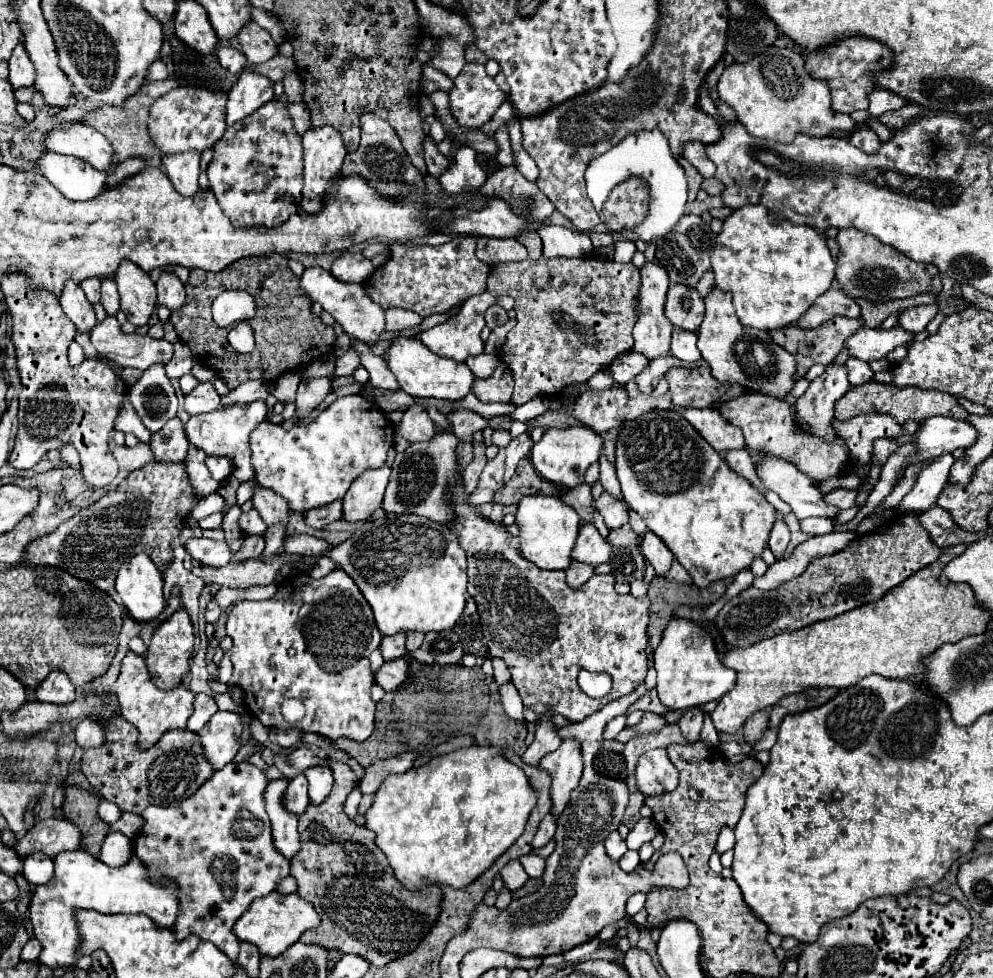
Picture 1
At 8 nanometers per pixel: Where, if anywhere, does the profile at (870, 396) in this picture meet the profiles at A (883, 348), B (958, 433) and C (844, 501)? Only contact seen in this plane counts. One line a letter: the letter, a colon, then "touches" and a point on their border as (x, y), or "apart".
A: apart
B: touches (947, 416)
C: apart

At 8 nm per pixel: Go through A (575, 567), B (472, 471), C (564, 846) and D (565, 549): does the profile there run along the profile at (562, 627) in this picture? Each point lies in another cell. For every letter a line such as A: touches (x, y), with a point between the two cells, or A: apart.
A: touches (576, 588)
B: touches (462, 486)
C: touches (607, 703)
D: touches (532, 562)

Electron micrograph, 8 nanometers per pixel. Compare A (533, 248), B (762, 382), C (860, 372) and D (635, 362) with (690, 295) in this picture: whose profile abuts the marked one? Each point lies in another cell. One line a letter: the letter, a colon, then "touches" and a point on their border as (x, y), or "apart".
A: apart
B: touches (703, 315)
C: apart
D: apart

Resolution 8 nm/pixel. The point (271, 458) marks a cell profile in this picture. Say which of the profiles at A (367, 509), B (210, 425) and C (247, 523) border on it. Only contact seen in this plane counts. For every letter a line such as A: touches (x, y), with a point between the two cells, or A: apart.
A: touches (358, 476)
B: touches (250, 448)
C: apart

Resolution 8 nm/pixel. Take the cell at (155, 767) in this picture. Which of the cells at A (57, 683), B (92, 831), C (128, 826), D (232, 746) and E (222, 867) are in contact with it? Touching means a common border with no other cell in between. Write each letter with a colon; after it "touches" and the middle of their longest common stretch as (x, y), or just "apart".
A: apart
B: touches (96, 793)
C: touches (132, 812)
D: touches (204, 753)
E: touches (181, 801)

